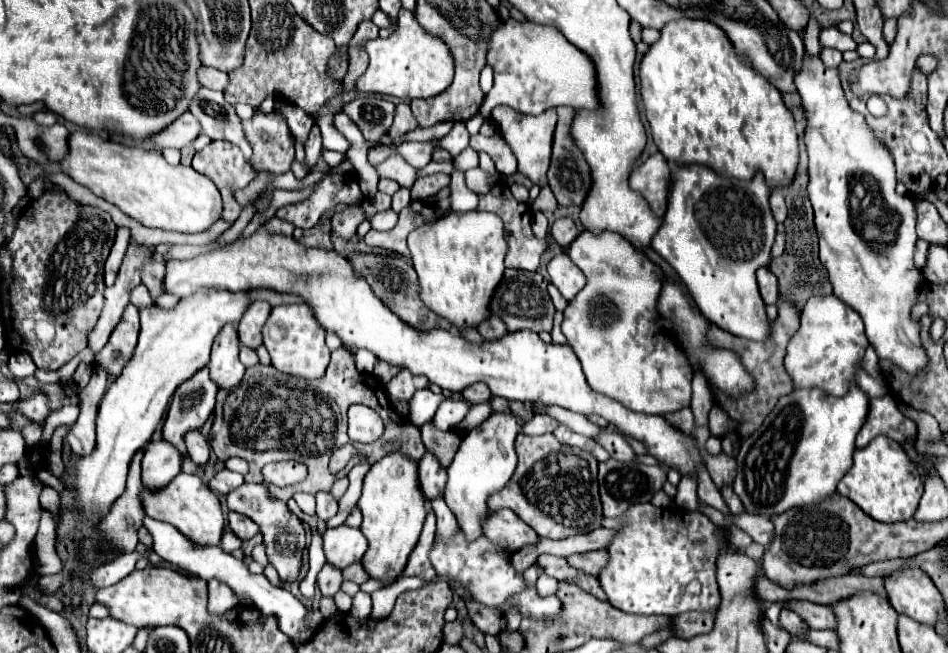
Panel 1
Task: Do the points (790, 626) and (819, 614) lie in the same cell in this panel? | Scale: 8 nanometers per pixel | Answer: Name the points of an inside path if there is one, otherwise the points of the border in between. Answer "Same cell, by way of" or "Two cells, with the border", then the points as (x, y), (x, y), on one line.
Two cells, with the border (783, 607), (787, 607), (788, 609), (795, 611), (803, 619), (804, 625)

